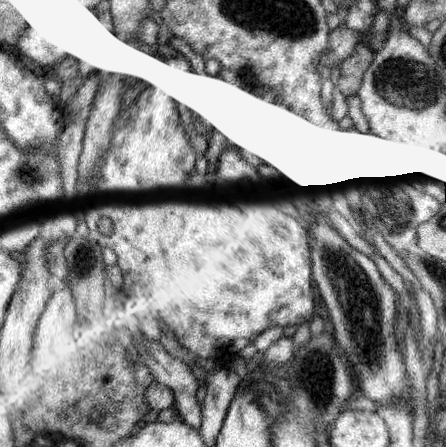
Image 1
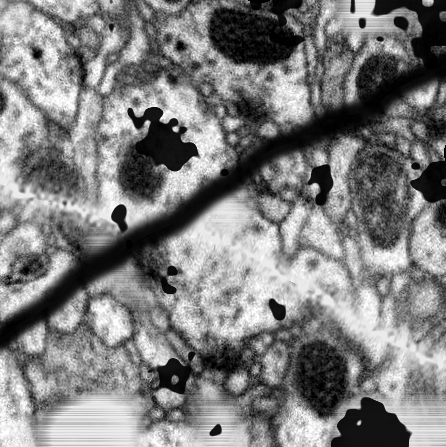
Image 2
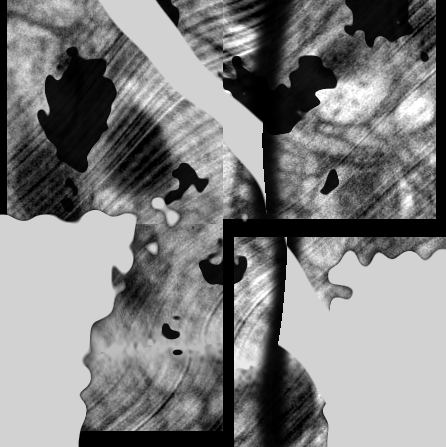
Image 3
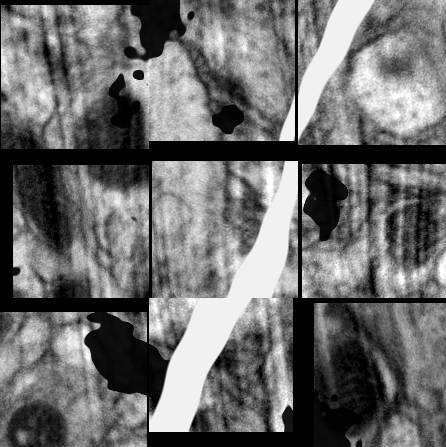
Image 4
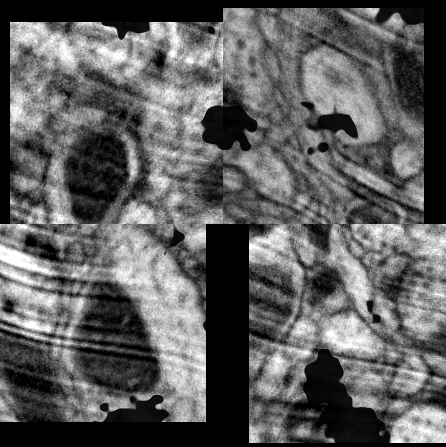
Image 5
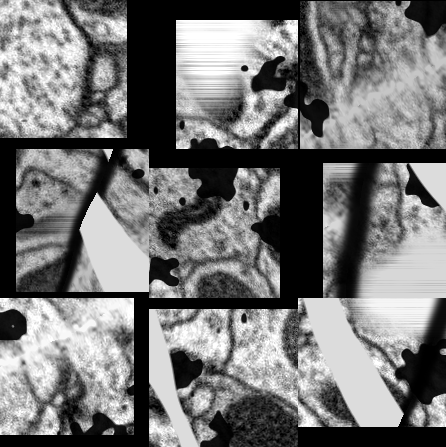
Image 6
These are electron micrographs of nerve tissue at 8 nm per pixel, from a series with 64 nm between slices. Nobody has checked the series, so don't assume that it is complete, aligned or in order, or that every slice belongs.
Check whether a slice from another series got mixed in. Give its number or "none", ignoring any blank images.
6

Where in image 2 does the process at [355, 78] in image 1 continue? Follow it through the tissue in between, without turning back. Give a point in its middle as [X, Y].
[337, 60]

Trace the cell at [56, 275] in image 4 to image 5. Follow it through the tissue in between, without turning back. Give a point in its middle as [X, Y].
[301, 239]

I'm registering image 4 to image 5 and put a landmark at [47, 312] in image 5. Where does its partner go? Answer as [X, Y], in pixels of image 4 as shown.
[41, 103]

